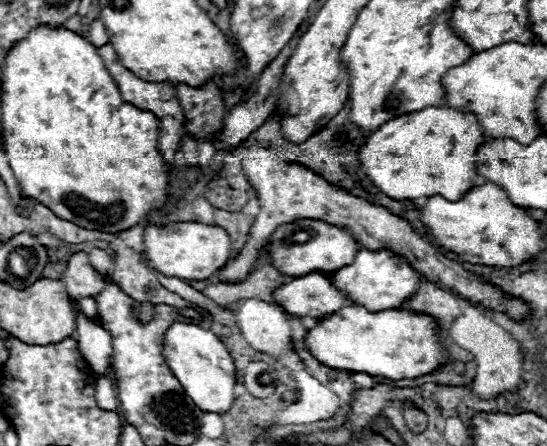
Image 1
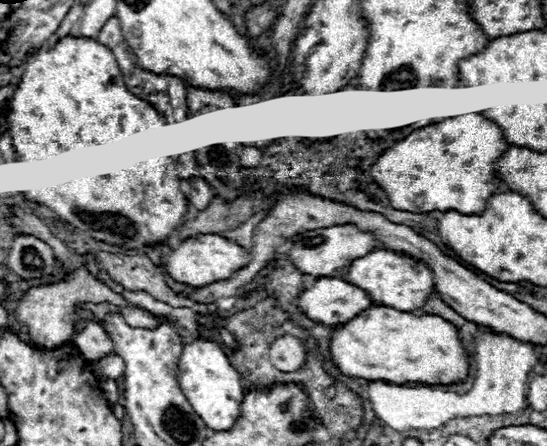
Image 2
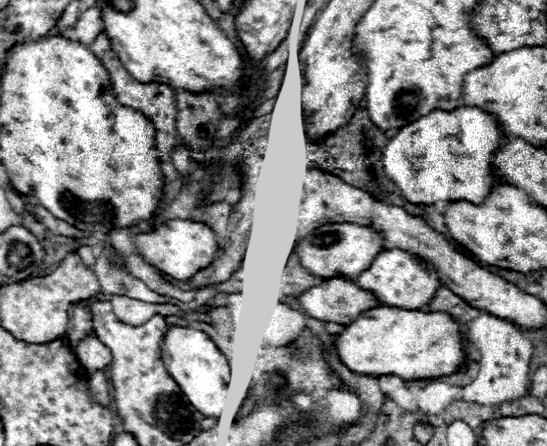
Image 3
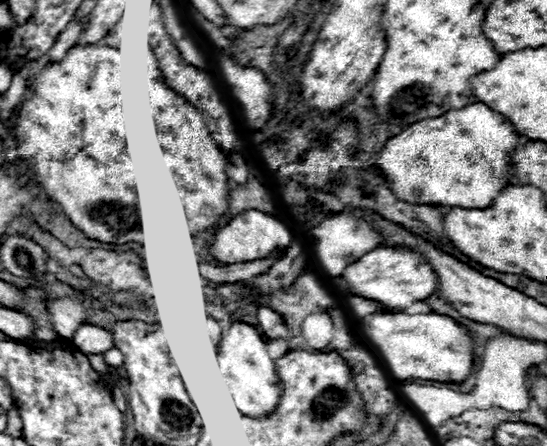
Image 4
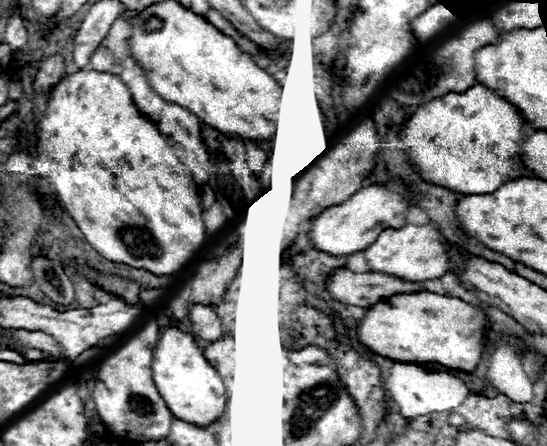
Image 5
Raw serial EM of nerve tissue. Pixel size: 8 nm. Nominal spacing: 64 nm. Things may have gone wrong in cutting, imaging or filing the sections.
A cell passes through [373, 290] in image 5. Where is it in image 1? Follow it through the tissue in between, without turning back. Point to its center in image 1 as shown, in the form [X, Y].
[312, 296]

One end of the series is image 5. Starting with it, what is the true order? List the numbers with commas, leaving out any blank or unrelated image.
5, 4, 2, 3, 1

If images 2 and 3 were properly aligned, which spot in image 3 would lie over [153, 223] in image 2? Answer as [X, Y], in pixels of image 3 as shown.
[139, 211]

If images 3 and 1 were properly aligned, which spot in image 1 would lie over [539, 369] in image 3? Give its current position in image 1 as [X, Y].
[536, 368]

